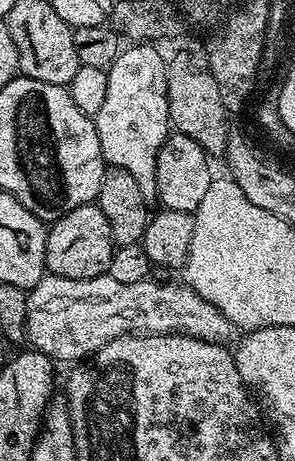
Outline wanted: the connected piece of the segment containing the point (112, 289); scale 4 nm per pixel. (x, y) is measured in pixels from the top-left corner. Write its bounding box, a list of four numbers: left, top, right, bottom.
[26,275,236,362]

